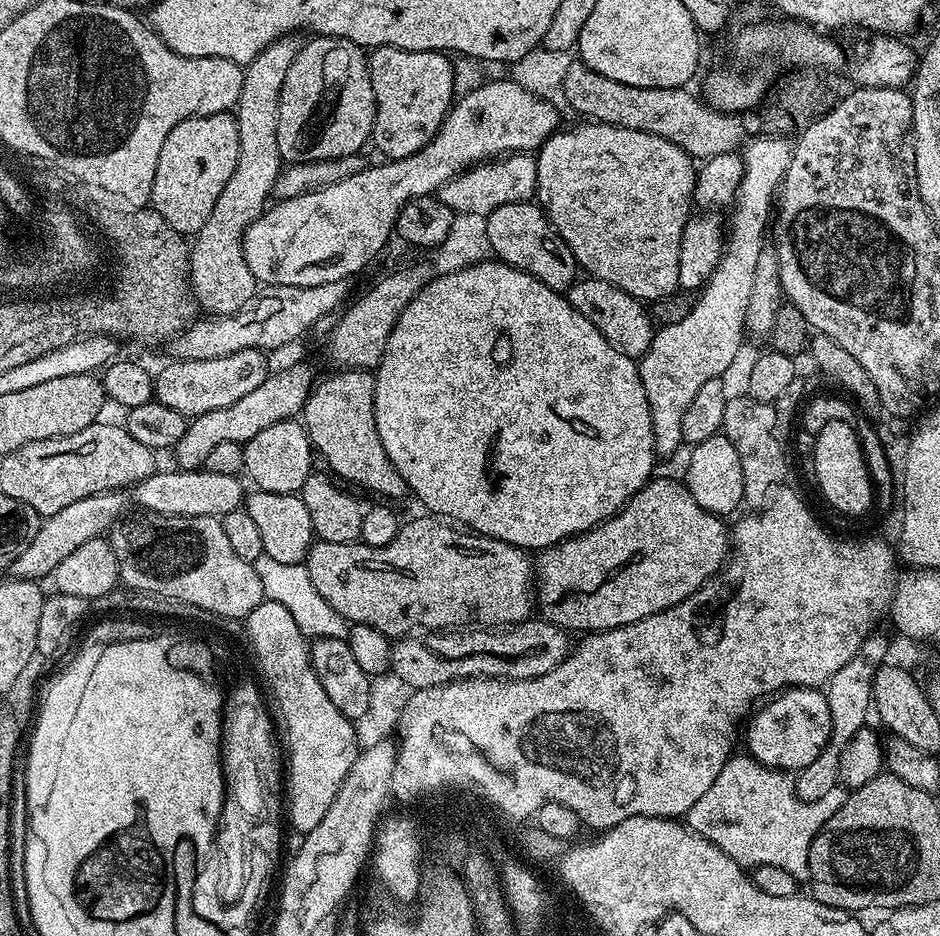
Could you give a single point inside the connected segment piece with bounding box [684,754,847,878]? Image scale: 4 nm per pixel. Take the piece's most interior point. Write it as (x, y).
(752, 813)

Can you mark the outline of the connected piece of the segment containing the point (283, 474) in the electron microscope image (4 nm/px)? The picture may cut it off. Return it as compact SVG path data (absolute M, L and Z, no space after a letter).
M299 419L274 422L266 430L254 434L244 444L244 472L253 480L255 487L270 494L296 494L303 488L306 478L313 475L314 449L308 439L308 431Z

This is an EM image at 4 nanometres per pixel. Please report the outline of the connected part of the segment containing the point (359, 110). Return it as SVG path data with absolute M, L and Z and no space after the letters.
M316 36L309 40L312 41L301 47L286 73L278 102L278 150L281 161L288 164L357 155L360 147L369 143L376 117L376 99L365 49L336 36Z

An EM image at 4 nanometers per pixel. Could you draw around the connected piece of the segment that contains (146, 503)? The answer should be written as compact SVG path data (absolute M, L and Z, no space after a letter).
M157 470L150 478L132 485L130 495L137 509L145 513L157 512L163 516L215 516L230 514L246 500L246 488L240 485L240 476L214 474L207 470Z

